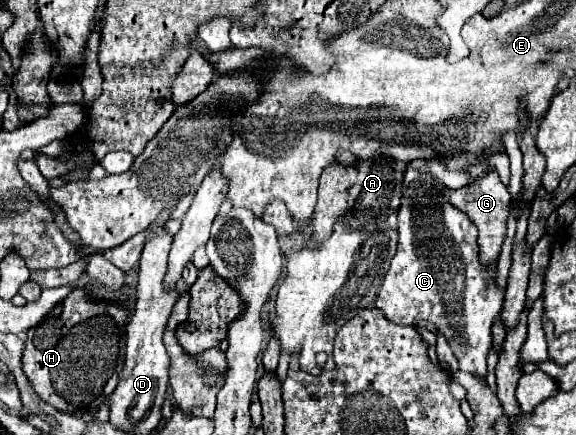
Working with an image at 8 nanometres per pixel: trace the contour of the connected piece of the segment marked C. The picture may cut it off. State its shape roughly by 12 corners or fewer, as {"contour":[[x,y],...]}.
{"contour":[[406,187],[376,297],[430,321],[486,379],[504,291],[478,231],[432,187]]}

